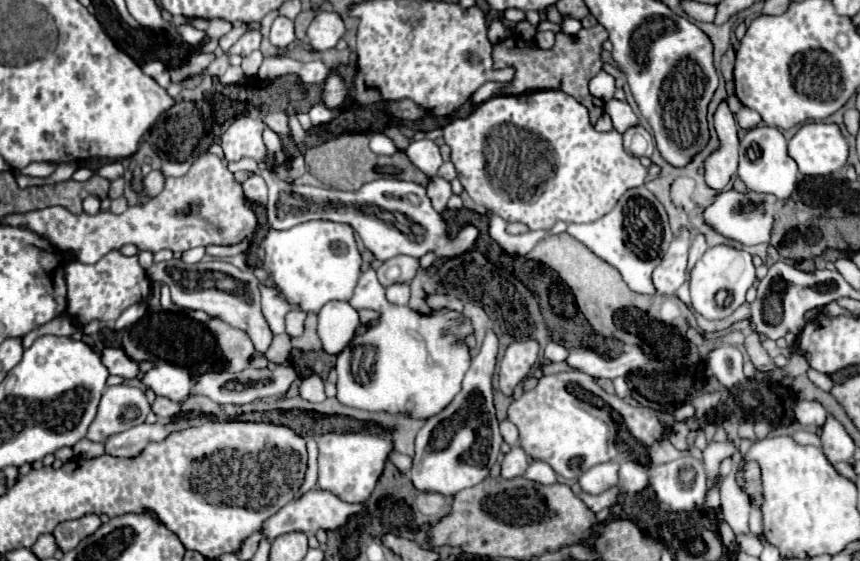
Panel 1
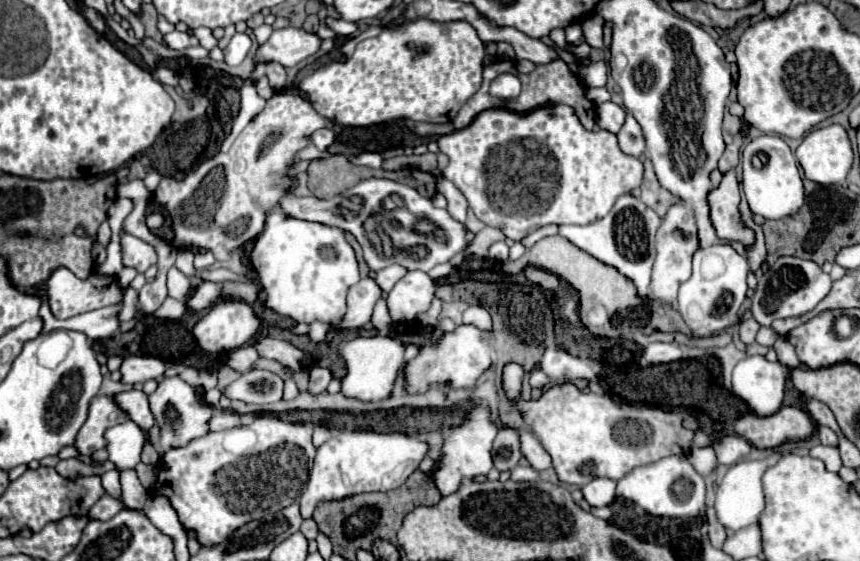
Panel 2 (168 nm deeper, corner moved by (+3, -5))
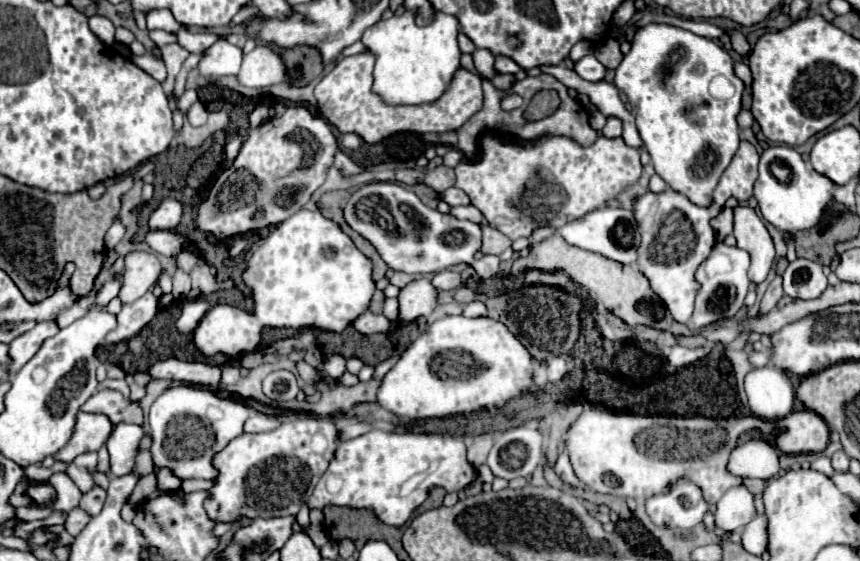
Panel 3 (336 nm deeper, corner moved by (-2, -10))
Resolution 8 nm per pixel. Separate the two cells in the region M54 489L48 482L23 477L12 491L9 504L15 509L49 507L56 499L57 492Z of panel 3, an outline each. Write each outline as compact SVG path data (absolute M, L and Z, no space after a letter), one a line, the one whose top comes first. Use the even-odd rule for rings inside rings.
M23 477L18 484L16 484L15 489L12 491L9 504L11 504L11 506L15 509L21 507L41 509L41 505L37 505L35 501L31 501L29 494L26 492L28 491L29 487L38 483L39 480L30 480L30 478Z
M39 482L29 487L27 494L29 494L30 500L35 501L37 505L41 507L49 507L56 499L56 494L50 483Z

